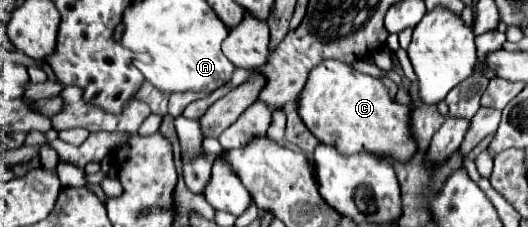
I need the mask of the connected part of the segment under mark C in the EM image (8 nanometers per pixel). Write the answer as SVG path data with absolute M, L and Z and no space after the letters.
M324 60L310 74L304 90L300 92L298 114L308 130L326 144L334 144L342 154L356 154L362 150L374 152L378 156L392 156L396 160L410 160L416 152L416 140L410 134L410 110L404 104L396 104L382 80L358 72L352 64L340 60Z

